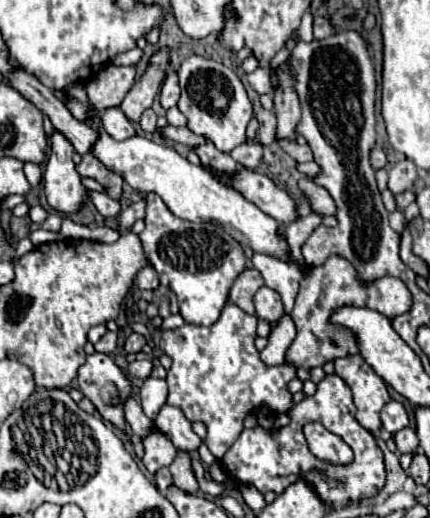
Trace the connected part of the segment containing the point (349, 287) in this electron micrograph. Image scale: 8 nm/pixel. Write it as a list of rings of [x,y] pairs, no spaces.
[[[332,255],[324,265],[312,267],[310,273],[304,275],[304,279],[300,281],[300,291],[296,295],[296,303],[290,313],[290,317],[296,325],[296,337],[286,351],[286,363],[294,365],[294,367],[310,369],[310,367],[322,367],[324,361],[334,361],[338,357],[358,353],[354,333],[340,325],[332,325],[328,321],[330,315],[336,309],[340,309],[342,305],[370,307],[370,309],[376,309],[378,313],[386,315],[388,319],[392,319],[396,315],[406,313],[412,305],[412,299],[410,299],[410,291],[406,289],[406,285],[400,279],[382,277],[374,283],[362,283],[358,279],[354,267],[346,259]]]

